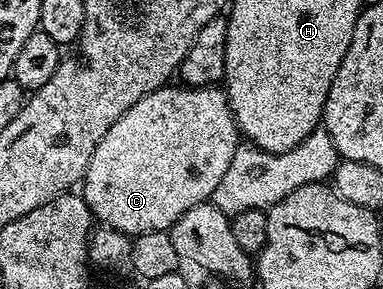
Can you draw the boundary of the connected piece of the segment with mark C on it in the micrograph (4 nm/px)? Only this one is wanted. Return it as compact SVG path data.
M165 85L157 91L142 96L98 141L84 170L82 194L97 224L114 229L118 233L135 237L155 231L171 232L184 214L194 205L211 200L218 181L226 174L242 136L236 125L236 118L228 104L228 96L219 86L190 87Z

